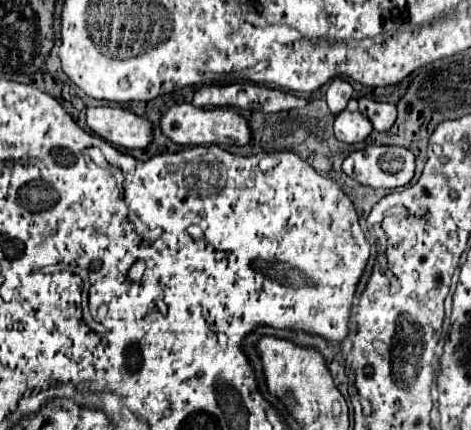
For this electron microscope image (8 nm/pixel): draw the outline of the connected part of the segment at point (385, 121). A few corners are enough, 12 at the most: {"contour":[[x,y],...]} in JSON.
{"contour":[[360,98],[360,112],[374,130],[386,132],[396,120],[394,104]]}

